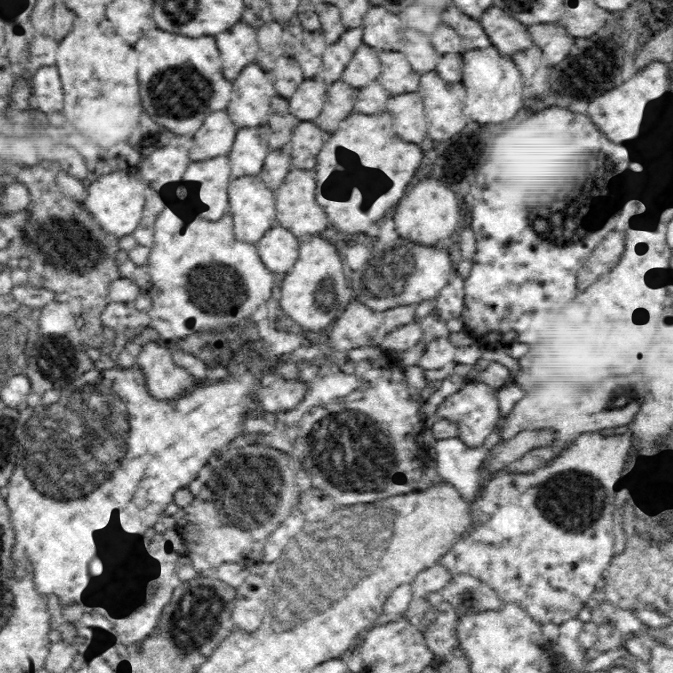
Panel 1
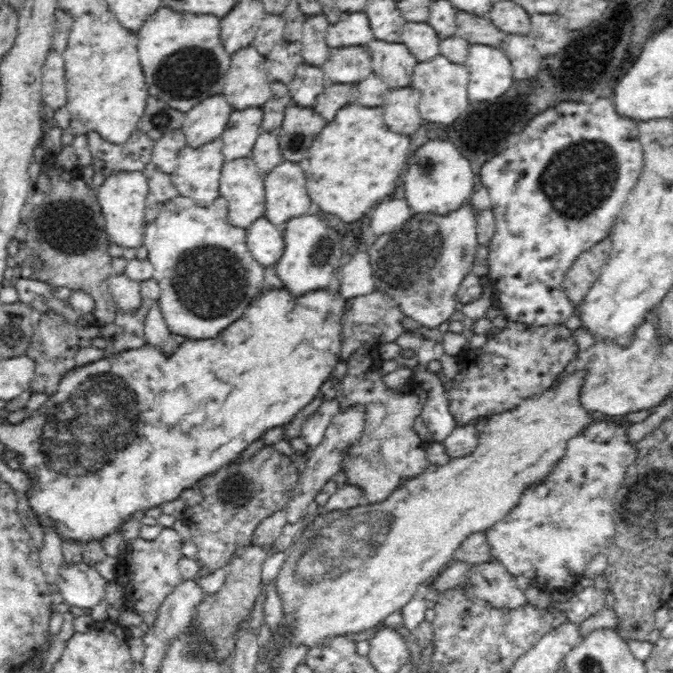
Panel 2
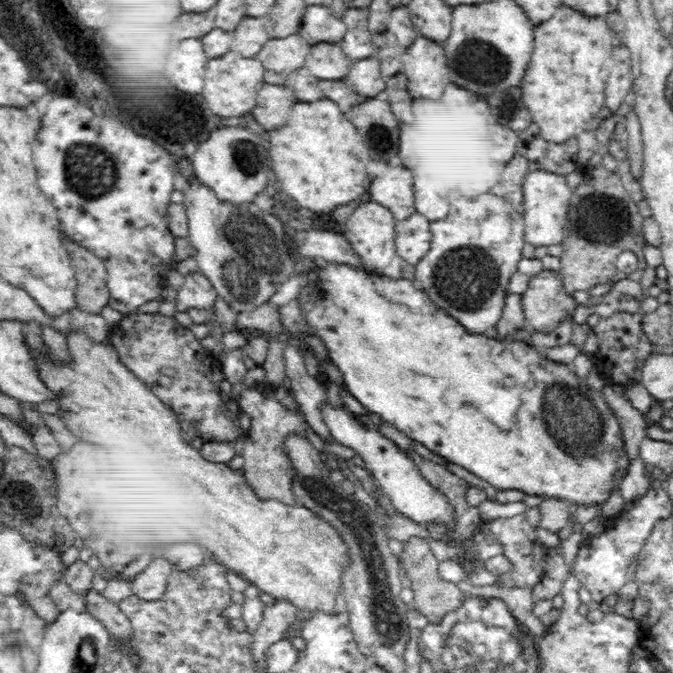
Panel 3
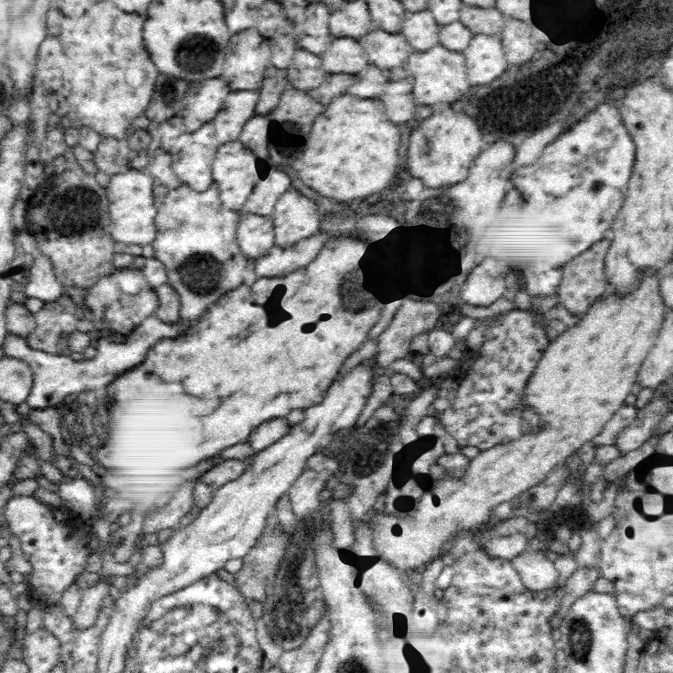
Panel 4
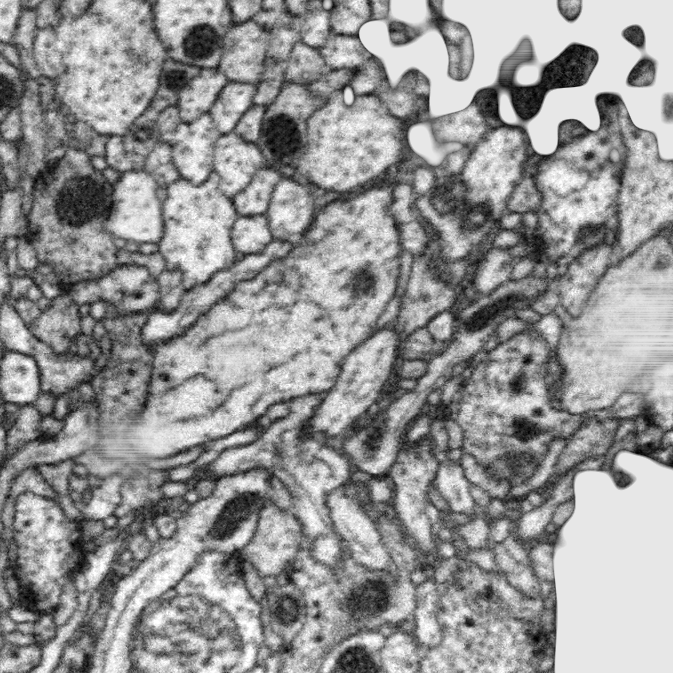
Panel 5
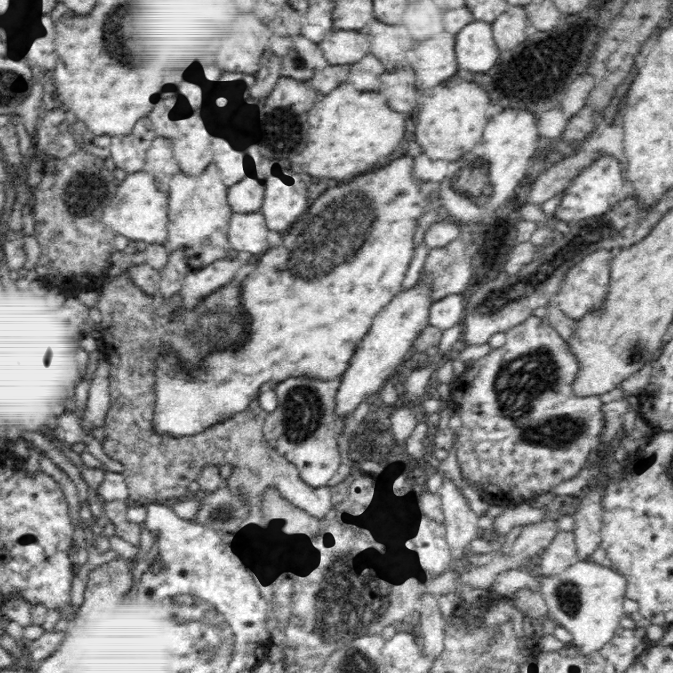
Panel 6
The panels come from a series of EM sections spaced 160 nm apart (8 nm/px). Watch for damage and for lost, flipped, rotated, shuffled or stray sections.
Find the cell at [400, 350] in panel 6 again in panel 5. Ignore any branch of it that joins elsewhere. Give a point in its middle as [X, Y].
[362, 376]

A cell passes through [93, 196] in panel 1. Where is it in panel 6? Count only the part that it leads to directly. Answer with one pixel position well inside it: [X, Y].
[139, 212]

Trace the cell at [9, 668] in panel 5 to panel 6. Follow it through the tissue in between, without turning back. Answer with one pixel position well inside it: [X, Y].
[27, 654]

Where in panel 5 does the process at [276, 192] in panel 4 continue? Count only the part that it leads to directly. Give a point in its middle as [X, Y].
[254, 201]

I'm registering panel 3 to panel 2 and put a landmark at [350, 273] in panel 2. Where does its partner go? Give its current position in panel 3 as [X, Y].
[322, 273]

